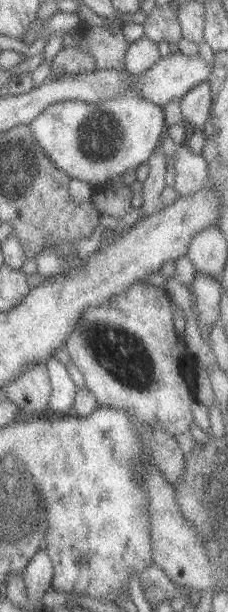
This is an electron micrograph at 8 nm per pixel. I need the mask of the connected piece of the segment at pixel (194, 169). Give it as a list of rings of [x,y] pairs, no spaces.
[[[180,145],[175,150],[173,167],[173,190],[178,196],[193,194],[208,183],[207,161],[197,153],[192,153],[188,148]]]

